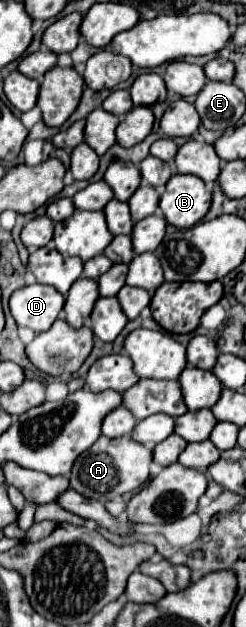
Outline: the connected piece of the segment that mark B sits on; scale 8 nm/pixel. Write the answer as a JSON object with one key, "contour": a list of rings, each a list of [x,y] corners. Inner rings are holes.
{"contour":[[[175,174],[165,186],[159,208],[167,222],[175,228],[191,228],[201,222],[211,206],[211,192],[207,192],[201,178],[191,174]]]}

